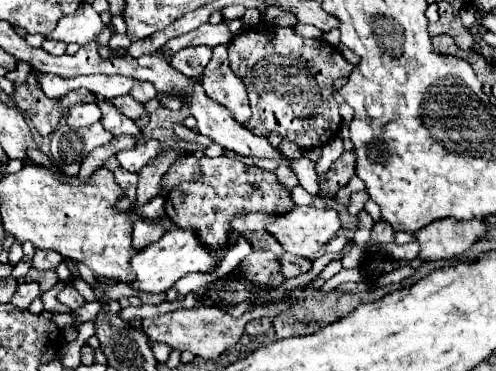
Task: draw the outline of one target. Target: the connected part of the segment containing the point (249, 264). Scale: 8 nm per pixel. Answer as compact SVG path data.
M266 249L252 251L240 263L240 269L244 269L244 277L258 287L278 287L284 281L278 257Z

